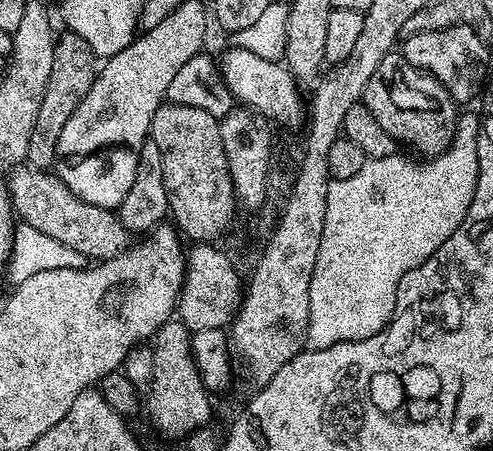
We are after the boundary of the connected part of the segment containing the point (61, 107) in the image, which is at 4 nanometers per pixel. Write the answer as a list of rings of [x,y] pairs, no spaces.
[[[69,29],[64,30],[55,40],[55,52],[53,53],[53,69],[49,73],[47,88],[43,90],[43,97],[39,115],[35,123],[32,137],[28,141],[28,164],[48,170],[59,157],[59,139],[65,124],[77,109],[80,101],[89,93],[97,74],[97,56],[95,51],[77,33]]]

